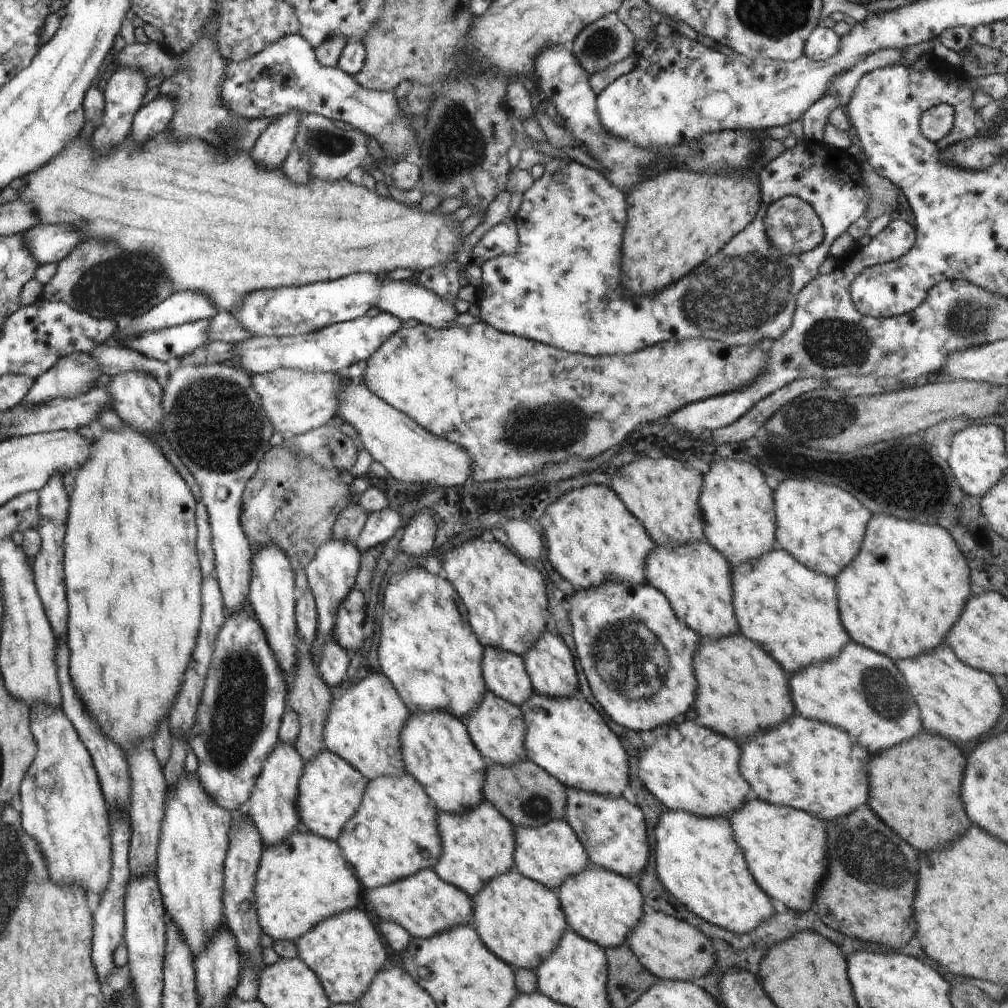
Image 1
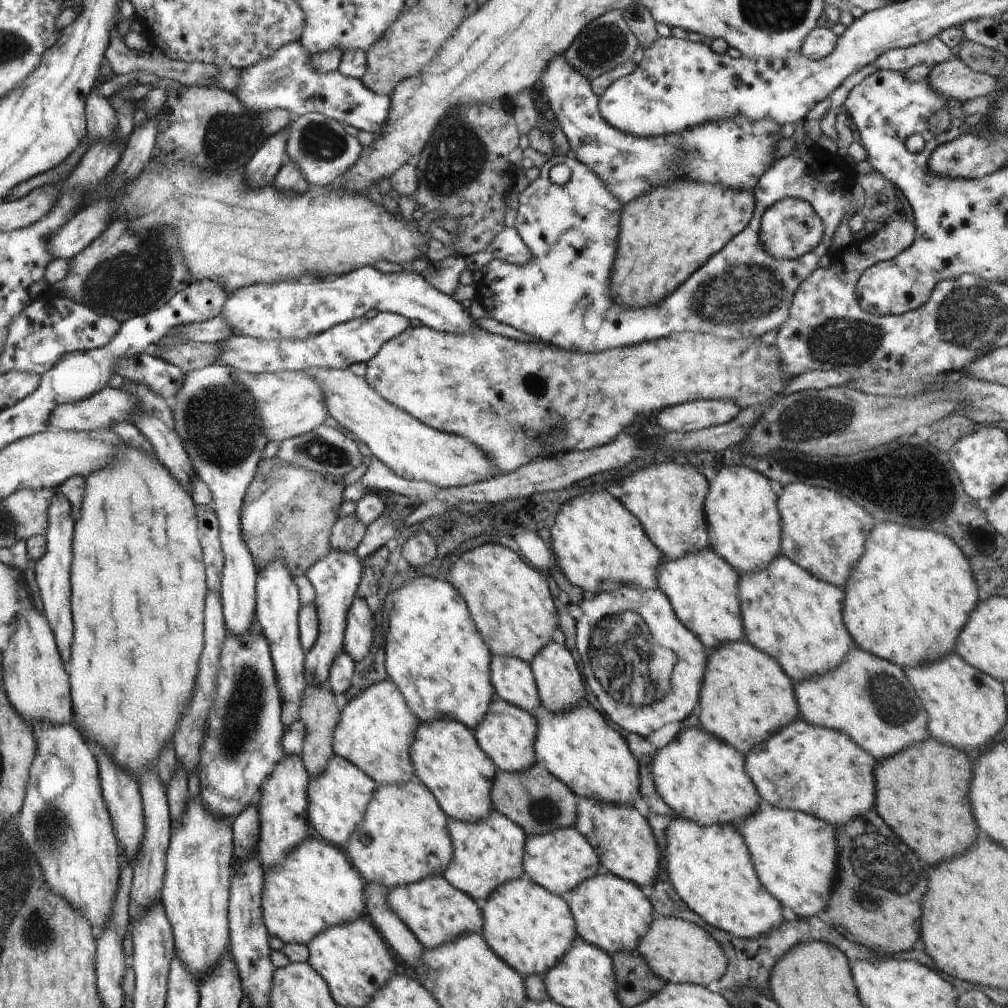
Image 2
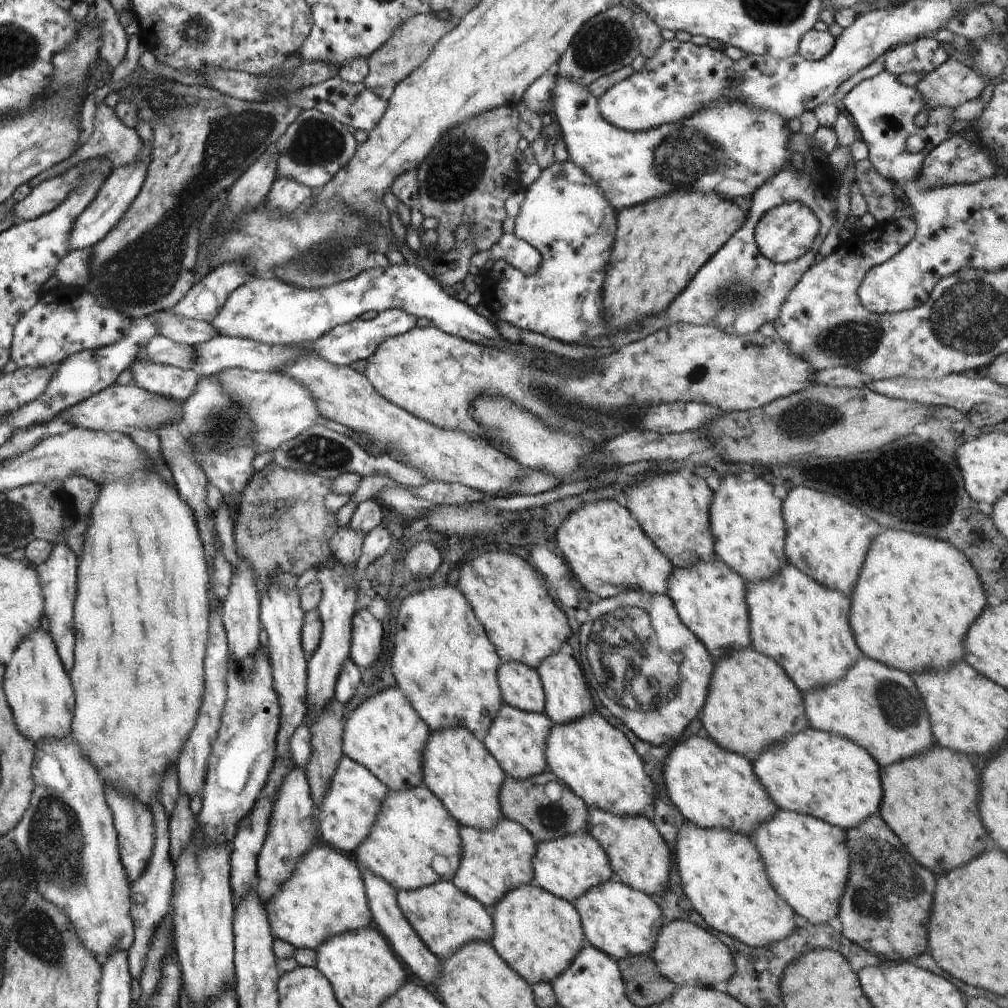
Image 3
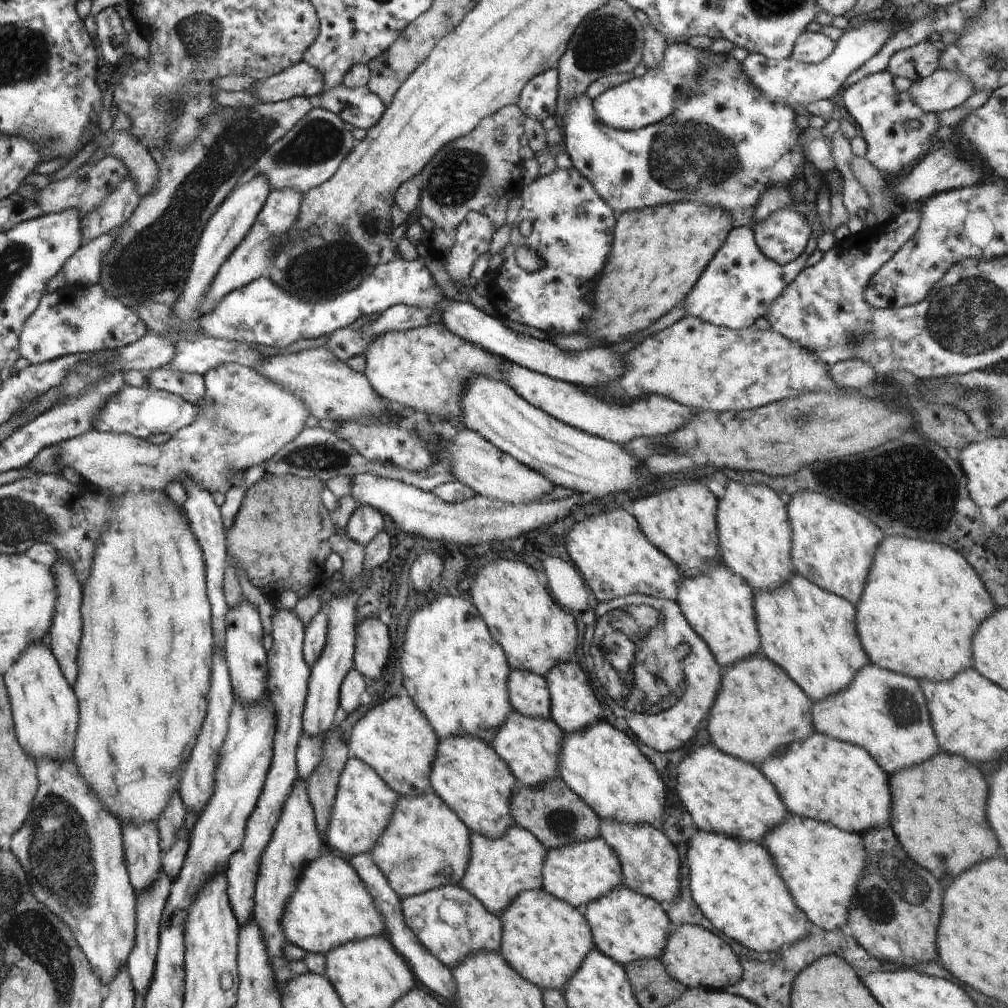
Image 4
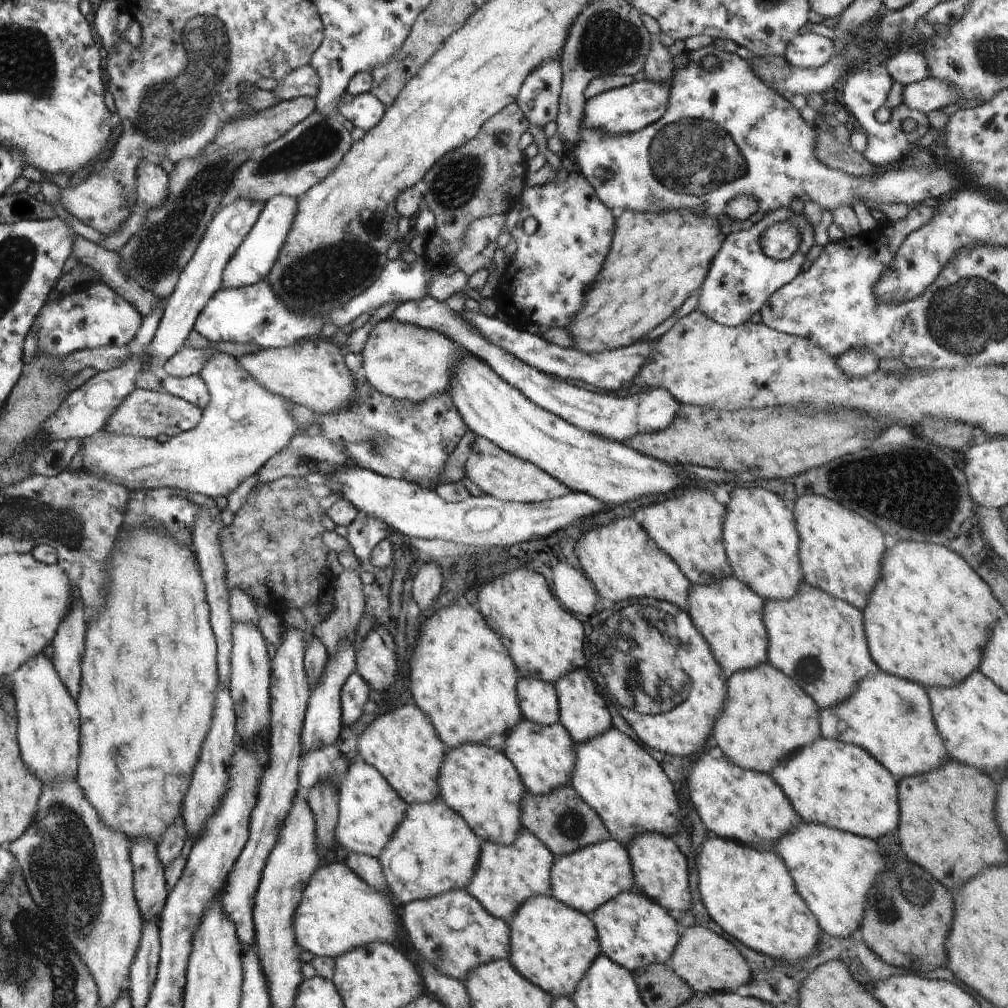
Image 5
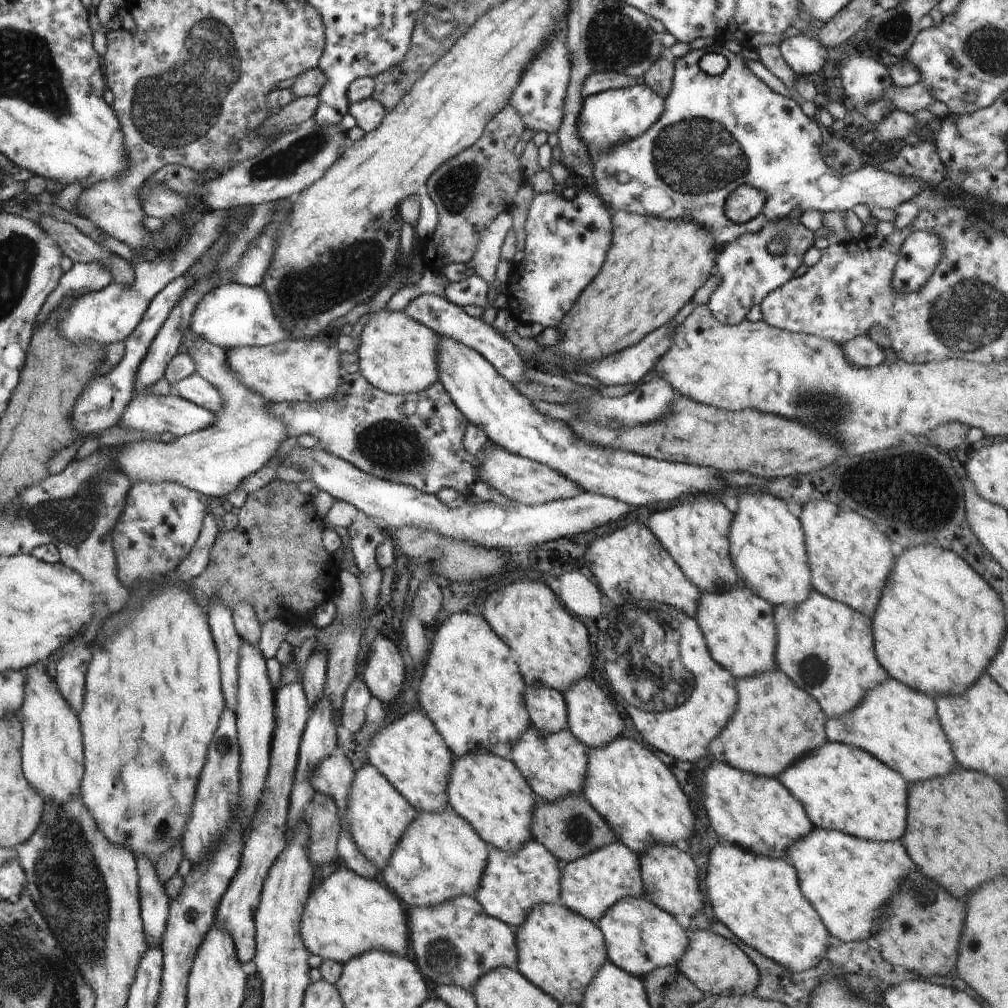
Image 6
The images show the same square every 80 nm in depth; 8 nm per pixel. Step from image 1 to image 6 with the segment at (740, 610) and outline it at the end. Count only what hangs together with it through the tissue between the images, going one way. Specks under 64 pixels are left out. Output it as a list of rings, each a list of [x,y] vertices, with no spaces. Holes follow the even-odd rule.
[[[814,588],[810,591],[808,600],[800,606],[778,605],[774,607],[773,613],[777,626],[775,657],[778,668],[793,680],[798,688],[805,690],[818,702],[828,719],[837,719],[843,714],[851,713],[873,688],[884,684],[884,681],[890,678],[876,658],[872,618],[868,618],[865,614],[824,596]]]

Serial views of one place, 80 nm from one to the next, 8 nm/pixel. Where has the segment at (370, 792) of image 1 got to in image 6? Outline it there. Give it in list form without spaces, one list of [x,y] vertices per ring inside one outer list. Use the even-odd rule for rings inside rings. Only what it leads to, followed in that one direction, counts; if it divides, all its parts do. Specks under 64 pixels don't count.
[[[448,807],[439,813],[417,811],[417,817],[402,835],[382,874],[386,880],[387,888],[392,890],[407,909],[435,907],[446,901],[452,901],[456,897],[475,898],[488,857],[489,844],[483,841],[474,827],[458,816],[452,808]]]

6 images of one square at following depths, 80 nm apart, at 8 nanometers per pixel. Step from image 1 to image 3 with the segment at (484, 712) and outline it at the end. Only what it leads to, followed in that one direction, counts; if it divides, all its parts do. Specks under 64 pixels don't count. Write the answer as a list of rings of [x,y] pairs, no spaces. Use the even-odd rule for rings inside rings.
[[[503,703],[490,728],[486,730],[482,744],[496,758],[496,762],[506,774],[520,780],[532,778],[536,774],[548,771],[544,748],[553,724],[545,713],[532,713]]]

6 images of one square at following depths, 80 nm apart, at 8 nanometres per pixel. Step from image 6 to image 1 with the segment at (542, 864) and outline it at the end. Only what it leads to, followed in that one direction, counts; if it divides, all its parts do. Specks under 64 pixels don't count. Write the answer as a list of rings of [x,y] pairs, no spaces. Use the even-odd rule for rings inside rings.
[[[482,802],[473,811],[467,811],[463,815],[437,810],[437,823],[443,851],[434,870],[444,882],[450,883],[463,890],[470,897],[474,897],[489,880],[516,870],[515,858],[513,857],[516,827],[489,802]]]

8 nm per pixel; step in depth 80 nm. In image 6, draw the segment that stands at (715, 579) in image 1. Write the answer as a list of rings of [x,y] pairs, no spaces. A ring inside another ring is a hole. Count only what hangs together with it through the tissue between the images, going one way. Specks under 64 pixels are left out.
[[[741,584],[722,593],[701,592],[697,620],[712,658],[735,679],[745,679],[774,671],[777,666],[777,626],[774,606]]]

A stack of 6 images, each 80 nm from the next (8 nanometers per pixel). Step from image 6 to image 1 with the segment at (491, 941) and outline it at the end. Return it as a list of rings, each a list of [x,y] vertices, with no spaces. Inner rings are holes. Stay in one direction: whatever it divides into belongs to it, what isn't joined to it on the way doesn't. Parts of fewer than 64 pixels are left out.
[[[424,869],[410,878],[364,890],[363,896],[372,916],[394,921],[416,939],[431,939],[455,926],[473,924],[472,898],[458,887],[444,882],[434,869]]]

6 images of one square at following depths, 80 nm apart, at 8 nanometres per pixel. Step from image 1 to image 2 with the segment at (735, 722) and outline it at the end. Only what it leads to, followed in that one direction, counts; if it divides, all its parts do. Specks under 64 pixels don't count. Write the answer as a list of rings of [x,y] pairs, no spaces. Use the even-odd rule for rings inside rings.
[[[746,639],[707,651],[706,672],[697,713],[702,729],[730,744],[742,755],[801,718],[793,682],[784,670]]]

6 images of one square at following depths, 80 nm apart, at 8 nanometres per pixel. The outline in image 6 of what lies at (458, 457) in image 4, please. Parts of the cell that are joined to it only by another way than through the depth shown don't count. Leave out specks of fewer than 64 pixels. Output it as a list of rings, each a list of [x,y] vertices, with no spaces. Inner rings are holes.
[[[486,444],[479,456],[480,473],[482,473],[483,479],[507,499],[520,504],[543,505],[552,501],[575,497],[584,491],[578,483],[566,478],[557,470],[520,455],[513,455],[502,447],[490,447],[489,444]]]

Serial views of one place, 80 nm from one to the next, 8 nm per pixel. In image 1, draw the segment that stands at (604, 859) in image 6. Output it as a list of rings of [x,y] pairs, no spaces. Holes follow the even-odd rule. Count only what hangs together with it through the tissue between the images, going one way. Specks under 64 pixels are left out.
[[[553,820],[538,828],[515,828],[515,866],[516,871],[531,878],[550,890],[558,889],[570,877],[592,866],[584,845],[578,840],[572,827],[564,820]]]

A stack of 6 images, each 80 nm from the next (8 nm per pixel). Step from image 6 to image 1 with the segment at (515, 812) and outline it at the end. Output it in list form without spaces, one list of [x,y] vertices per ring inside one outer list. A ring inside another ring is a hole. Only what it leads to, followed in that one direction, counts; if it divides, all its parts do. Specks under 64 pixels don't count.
[[[444,711],[411,713],[401,732],[401,751],[405,771],[415,778],[440,811],[463,815],[484,802],[483,786],[488,762],[474,746],[462,720]]]

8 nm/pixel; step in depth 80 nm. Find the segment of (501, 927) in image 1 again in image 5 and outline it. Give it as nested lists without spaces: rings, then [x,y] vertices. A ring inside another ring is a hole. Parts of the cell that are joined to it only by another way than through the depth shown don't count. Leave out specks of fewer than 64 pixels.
[[[553,896],[527,898],[508,926],[511,942],[508,960],[527,981],[553,997],[571,997],[594,959],[602,953],[591,917],[562,904]]]

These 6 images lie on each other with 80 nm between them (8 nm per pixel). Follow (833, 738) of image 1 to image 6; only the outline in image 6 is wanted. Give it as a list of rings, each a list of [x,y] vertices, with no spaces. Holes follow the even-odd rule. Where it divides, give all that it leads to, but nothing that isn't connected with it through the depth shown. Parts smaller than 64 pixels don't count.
[[[828,741],[815,751],[804,754],[776,779],[802,803],[806,816],[818,829],[840,831],[871,841],[900,840],[904,836],[908,786],[900,774],[862,749]]]

